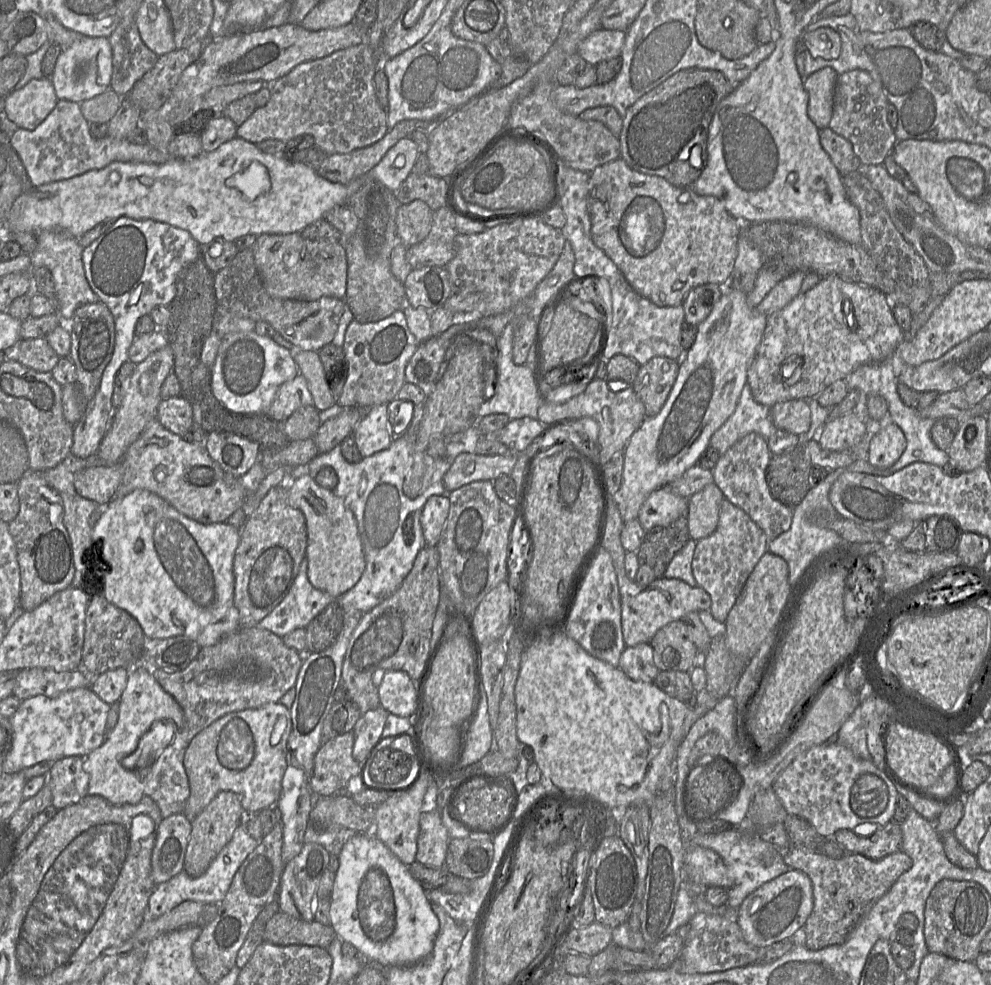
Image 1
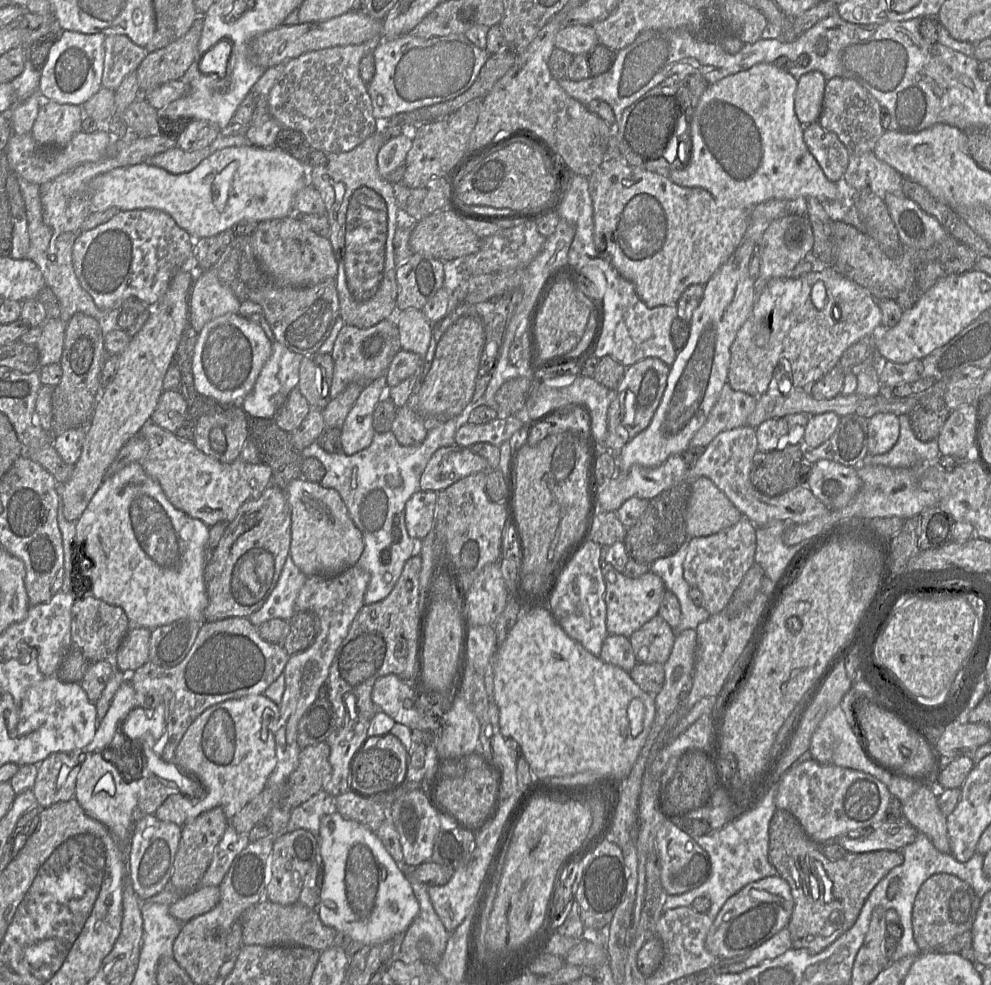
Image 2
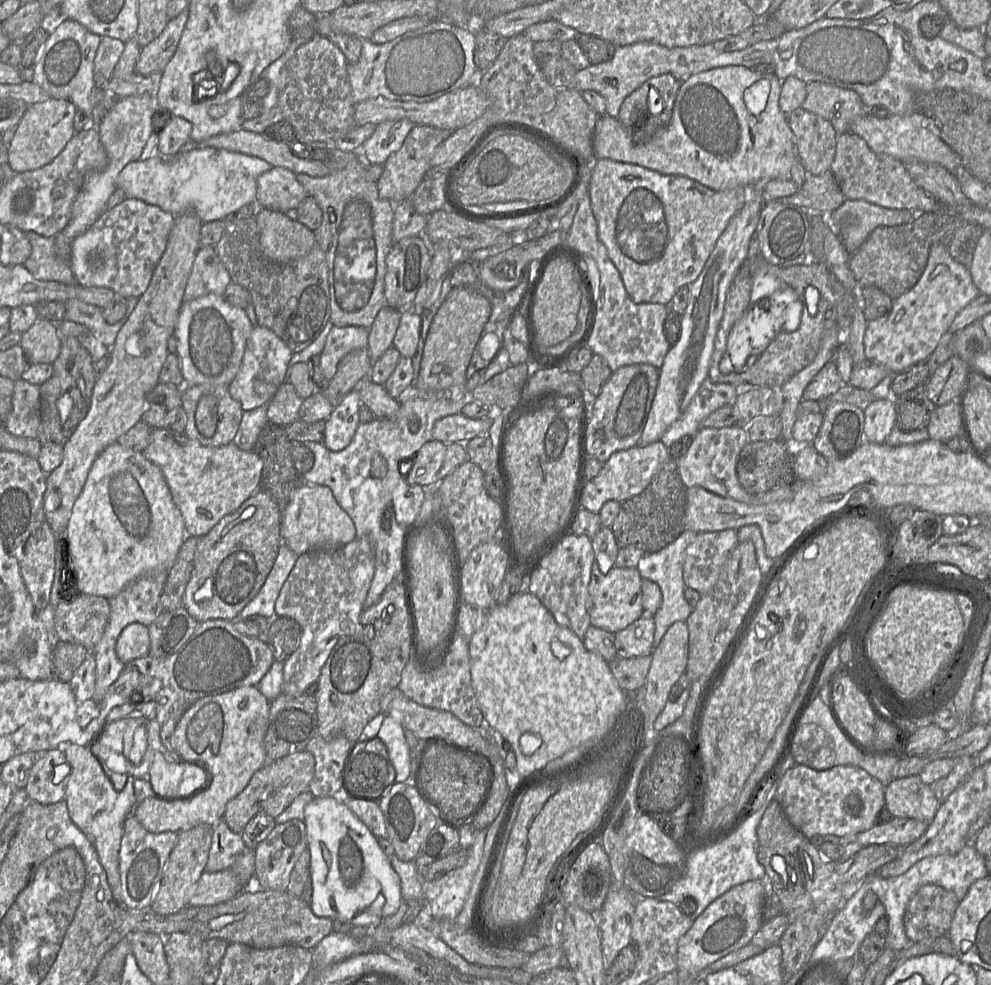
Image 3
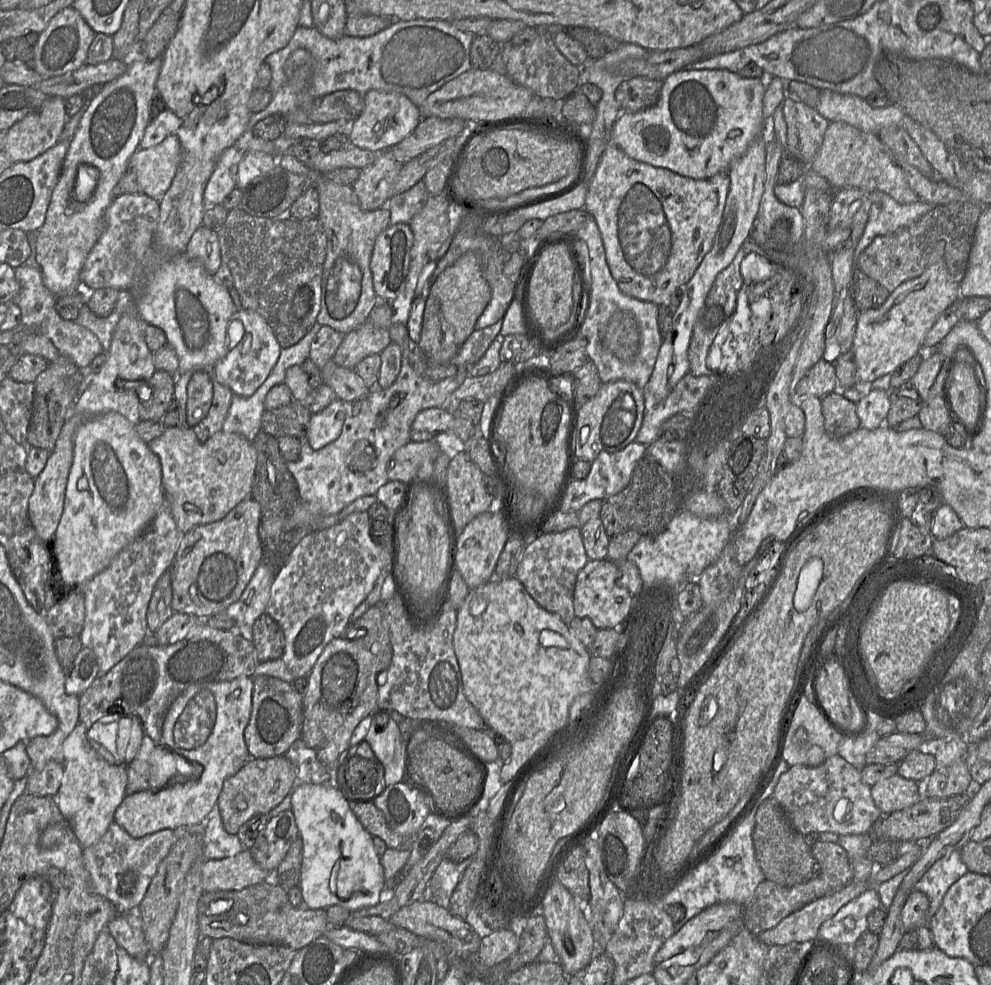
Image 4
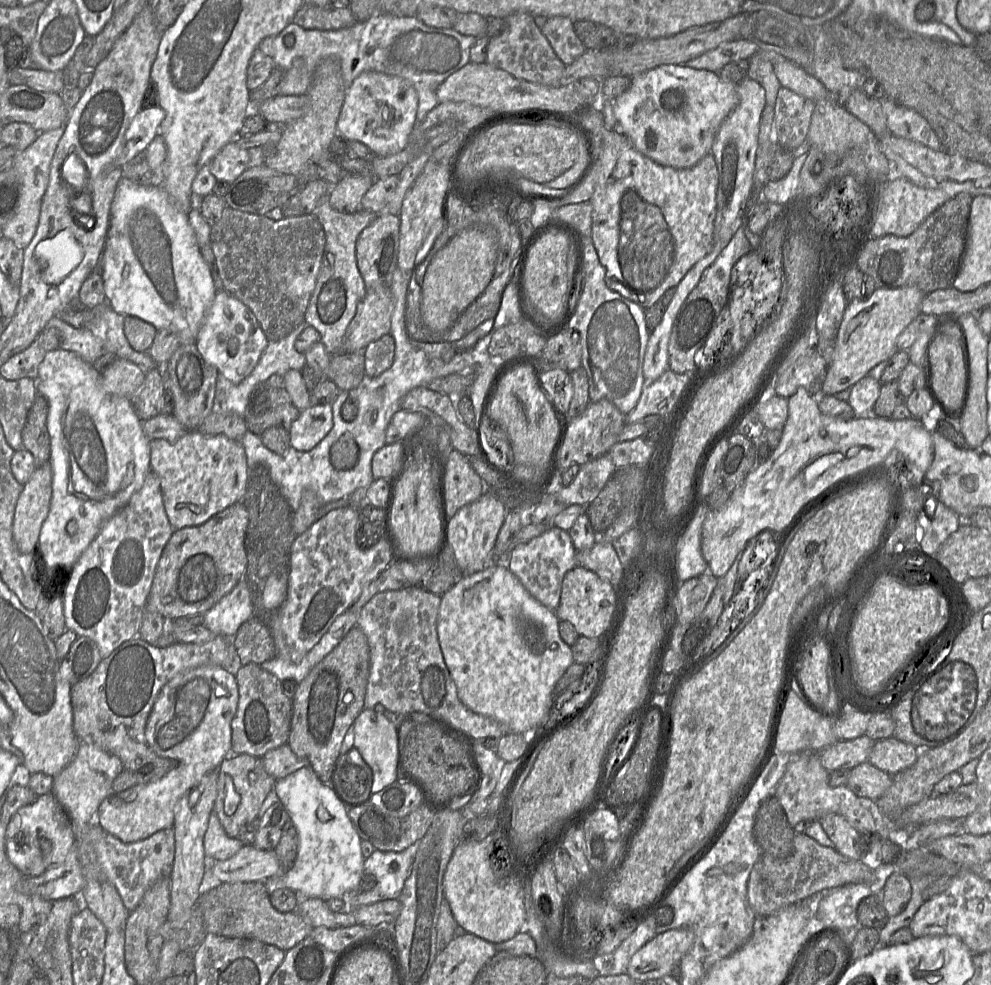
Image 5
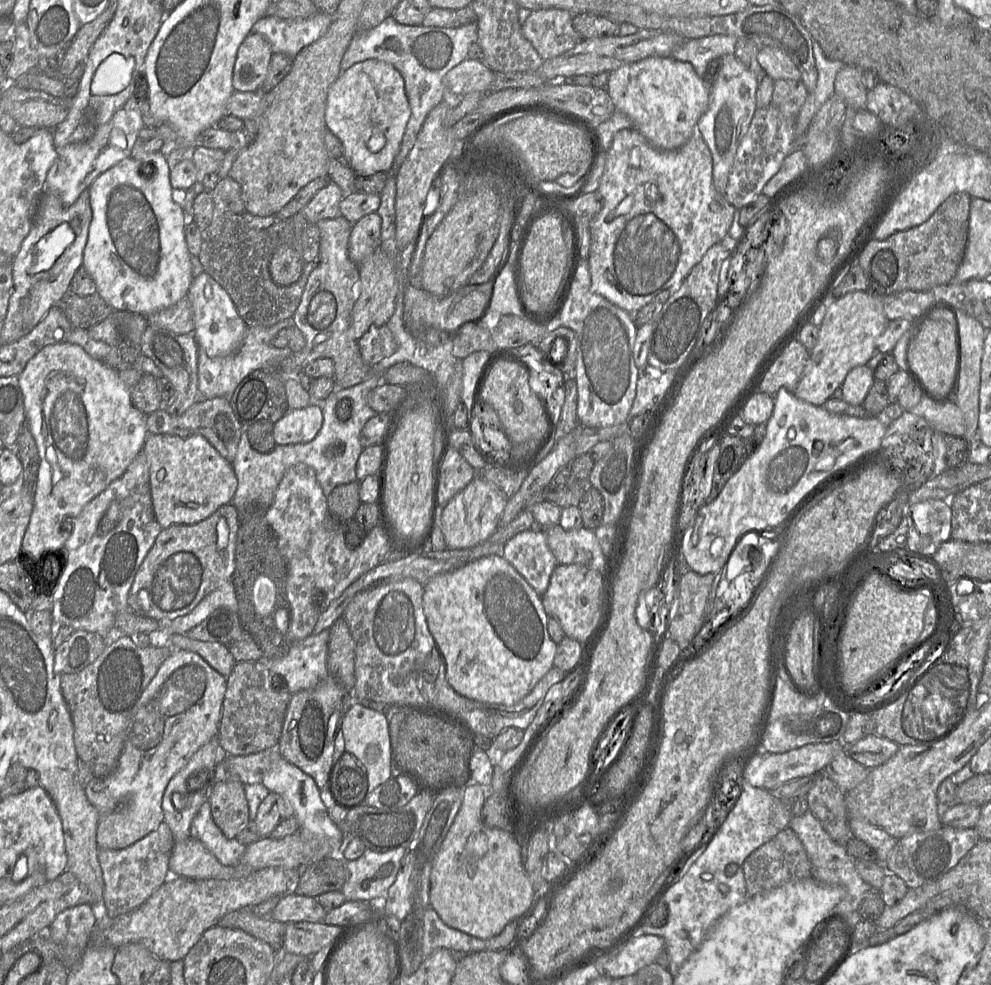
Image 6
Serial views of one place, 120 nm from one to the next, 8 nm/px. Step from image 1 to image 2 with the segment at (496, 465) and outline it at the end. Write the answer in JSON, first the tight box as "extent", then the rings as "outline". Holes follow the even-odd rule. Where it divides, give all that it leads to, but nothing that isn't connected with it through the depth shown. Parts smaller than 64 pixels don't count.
{"extent":[420,445,492,492],"outline":[[[458,445],[439,448],[423,470],[420,490],[439,492],[469,475],[492,471],[483,457],[474,454],[469,447]]]}

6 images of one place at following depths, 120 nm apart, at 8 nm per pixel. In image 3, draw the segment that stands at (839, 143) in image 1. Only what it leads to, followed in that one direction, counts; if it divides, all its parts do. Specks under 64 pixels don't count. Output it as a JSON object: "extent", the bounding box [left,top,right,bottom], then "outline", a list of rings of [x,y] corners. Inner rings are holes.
{"extent":[787,107,838,175],"outline":[[[802,107],[787,115],[787,120],[804,172],[807,175],[830,172],[838,135],[831,123]]]}

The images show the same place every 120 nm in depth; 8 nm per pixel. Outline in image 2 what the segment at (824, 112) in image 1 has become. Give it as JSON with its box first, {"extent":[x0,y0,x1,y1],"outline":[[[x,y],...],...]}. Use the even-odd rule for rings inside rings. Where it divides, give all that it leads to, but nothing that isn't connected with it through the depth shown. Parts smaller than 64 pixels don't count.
{"extent":[794,71,827,125],"outline":[[[812,71],[798,79],[794,97],[794,110],[803,125],[817,122],[822,111],[827,80],[819,71]]]}

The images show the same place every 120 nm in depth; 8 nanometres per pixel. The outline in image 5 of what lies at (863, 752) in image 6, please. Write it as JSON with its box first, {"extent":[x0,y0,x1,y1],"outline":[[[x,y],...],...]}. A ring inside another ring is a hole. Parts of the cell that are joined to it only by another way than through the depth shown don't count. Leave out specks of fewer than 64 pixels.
{"extent":[867,736,918,775],"outline":[[[891,736],[875,741],[867,762],[894,775],[912,766],[917,758],[918,753],[915,746]]]}

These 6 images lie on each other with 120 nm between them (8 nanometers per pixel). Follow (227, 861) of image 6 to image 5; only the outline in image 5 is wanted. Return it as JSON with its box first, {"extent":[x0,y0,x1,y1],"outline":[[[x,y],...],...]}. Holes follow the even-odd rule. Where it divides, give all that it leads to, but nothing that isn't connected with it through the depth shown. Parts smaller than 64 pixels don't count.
{"extent":[204,811,243,861],"outline":[[[213,811],[209,817],[204,836],[205,855],[209,861],[224,861],[233,857],[243,847],[236,837],[229,837],[222,827],[219,818]]]}

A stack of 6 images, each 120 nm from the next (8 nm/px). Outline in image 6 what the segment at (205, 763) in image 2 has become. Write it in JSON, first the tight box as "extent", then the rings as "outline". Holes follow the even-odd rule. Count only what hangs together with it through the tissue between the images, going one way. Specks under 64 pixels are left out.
{"extent":[84,650,227,849],"outline":[[[176,650],[163,662],[132,710],[116,767],[108,776],[94,777],[84,787],[88,801],[100,814],[96,834],[99,849],[127,848],[164,822],[164,791],[172,777],[189,763],[192,756],[217,737],[226,689],[227,678],[195,652]]]}

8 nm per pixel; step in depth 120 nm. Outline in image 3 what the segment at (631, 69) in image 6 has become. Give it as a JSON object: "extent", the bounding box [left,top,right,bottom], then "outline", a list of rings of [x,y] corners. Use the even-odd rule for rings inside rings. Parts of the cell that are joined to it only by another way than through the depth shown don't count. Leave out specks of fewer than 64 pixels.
{"extent":[592,66,807,191],"outline":[[[743,66],[714,68],[681,80],[670,122],[644,144],[635,144],[617,118],[599,116],[592,140],[593,158],[611,159],[666,175],[683,176],[714,191],[763,185],[776,179],[800,183],[807,176],[798,161],[787,115],[779,106],[782,80],[773,74],[754,72]]]}

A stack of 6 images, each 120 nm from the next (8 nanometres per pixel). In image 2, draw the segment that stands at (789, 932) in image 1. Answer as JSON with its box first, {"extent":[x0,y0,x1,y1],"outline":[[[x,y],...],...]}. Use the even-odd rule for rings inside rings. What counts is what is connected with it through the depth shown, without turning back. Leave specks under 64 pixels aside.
{"extent":[705,874,794,959],"outline":[[[778,874],[752,882],[725,902],[708,931],[705,946],[719,959],[745,954],[787,927],[794,905],[789,883]]]}

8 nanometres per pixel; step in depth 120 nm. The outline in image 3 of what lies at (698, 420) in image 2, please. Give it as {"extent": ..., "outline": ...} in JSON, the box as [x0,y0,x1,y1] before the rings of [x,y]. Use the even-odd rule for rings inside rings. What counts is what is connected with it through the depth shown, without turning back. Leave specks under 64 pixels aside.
{"extent":[639,184,765,445],"outline":[[[764,184],[744,187],[745,203],[718,238],[699,277],[690,285],[688,303],[681,316],[681,335],[670,347],[659,369],[659,379],[651,409],[639,441],[648,445],[660,441],[665,431],[686,410],[702,383],[708,378],[714,342],[723,317],[729,288],[747,259],[749,244],[756,232],[765,203]]]}

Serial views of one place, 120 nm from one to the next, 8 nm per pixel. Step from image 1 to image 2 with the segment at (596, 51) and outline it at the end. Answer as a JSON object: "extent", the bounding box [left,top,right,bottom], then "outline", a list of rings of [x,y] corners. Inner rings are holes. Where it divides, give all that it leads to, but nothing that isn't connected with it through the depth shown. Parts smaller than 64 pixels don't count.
{"extent":[555,24,599,55],"outline":[[[566,24],[555,37],[555,46],[572,55],[585,55],[597,45],[599,40],[592,26]]]}

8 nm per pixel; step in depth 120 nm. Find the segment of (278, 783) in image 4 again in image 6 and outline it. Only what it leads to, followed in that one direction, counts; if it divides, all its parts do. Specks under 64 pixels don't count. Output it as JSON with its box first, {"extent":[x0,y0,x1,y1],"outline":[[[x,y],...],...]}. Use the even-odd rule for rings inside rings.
{"extent":[209,779,249,839],"outline":[[[236,779],[216,782],[209,796],[211,815],[228,839],[234,839],[249,822],[244,784]]]}

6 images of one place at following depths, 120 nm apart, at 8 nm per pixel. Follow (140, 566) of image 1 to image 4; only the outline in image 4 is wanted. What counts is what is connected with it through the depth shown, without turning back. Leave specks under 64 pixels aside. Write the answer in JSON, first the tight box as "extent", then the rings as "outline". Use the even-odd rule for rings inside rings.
{"extent":[54,412,166,588],"outline":[[[108,412],[80,424],[74,436],[73,464],[68,476],[64,510],[54,536],[58,571],[75,588],[105,570],[114,557],[141,535],[166,506],[160,459],[136,432],[135,420]]]}

